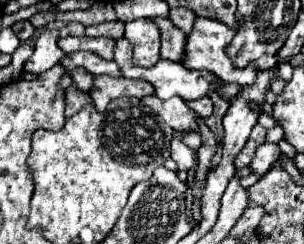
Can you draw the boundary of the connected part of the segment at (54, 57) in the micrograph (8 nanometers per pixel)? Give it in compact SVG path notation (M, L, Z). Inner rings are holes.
M45 30L37 38L33 56L25 62L25 70L33 72L33 74L41 74L41 72L53 68L55 64L59 64L65 54L57 46L57 40L59 40L59 30Z

